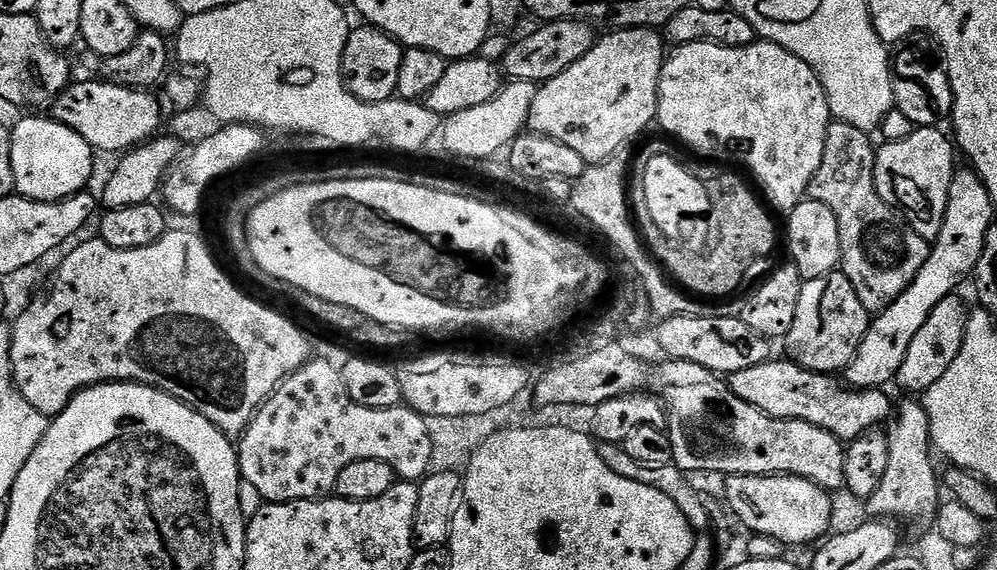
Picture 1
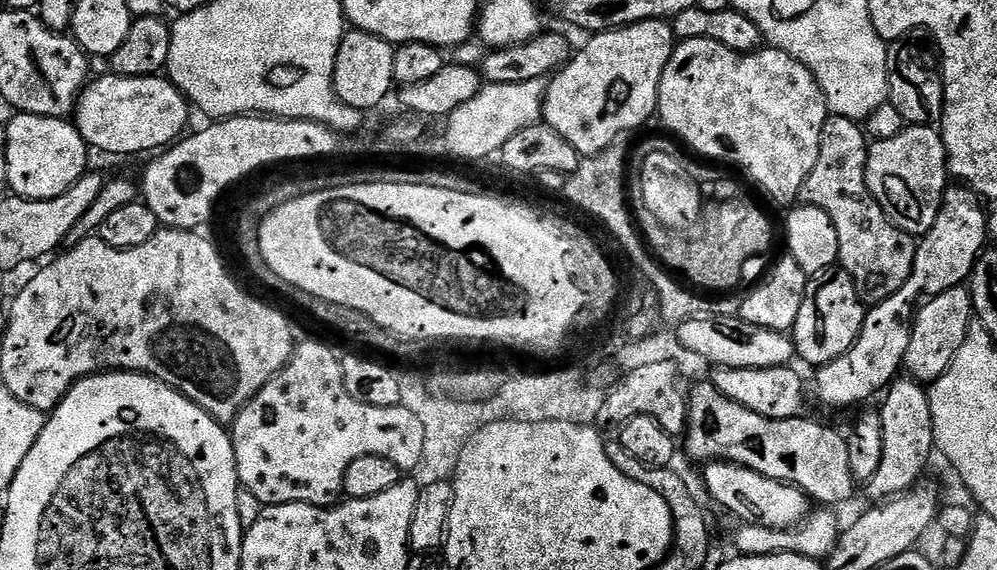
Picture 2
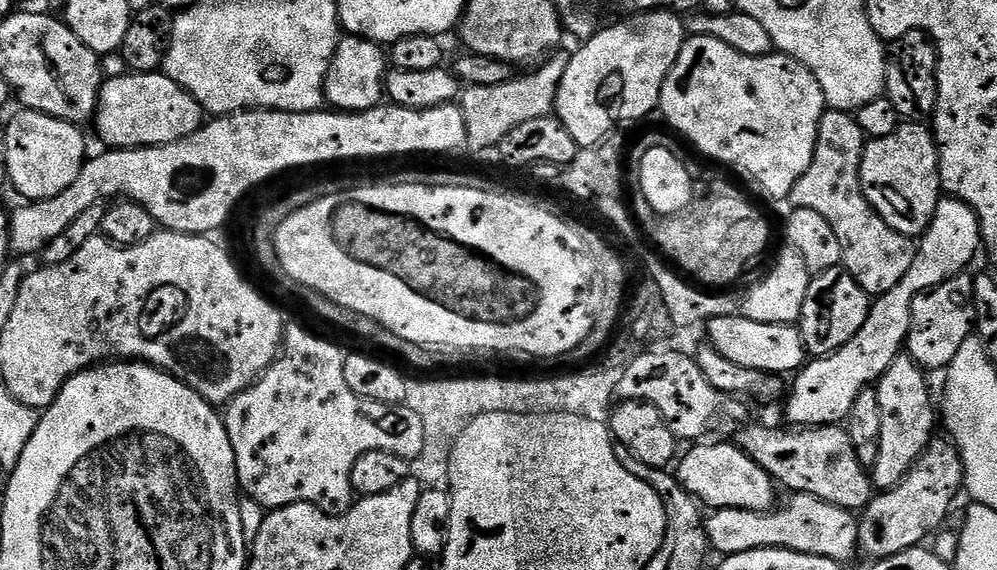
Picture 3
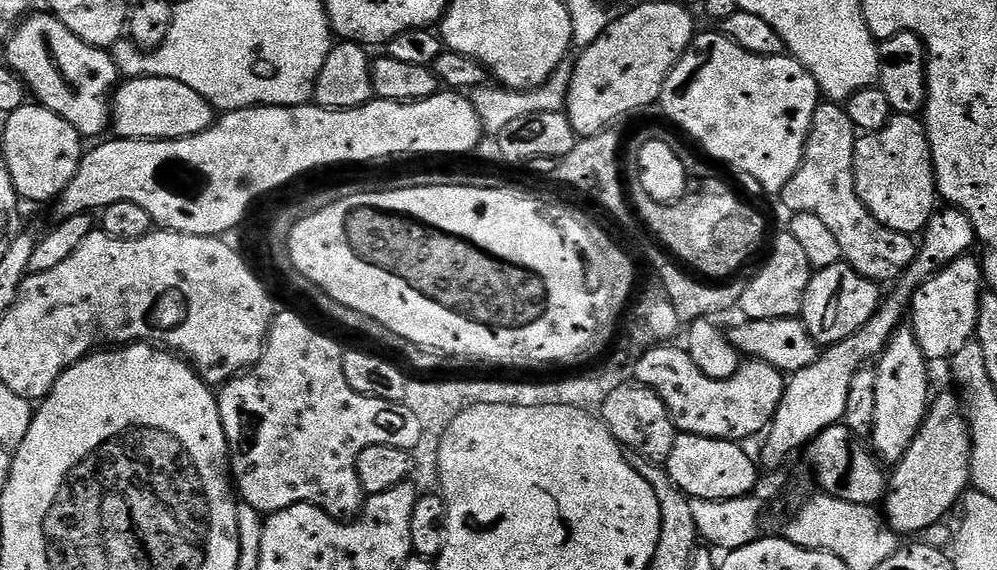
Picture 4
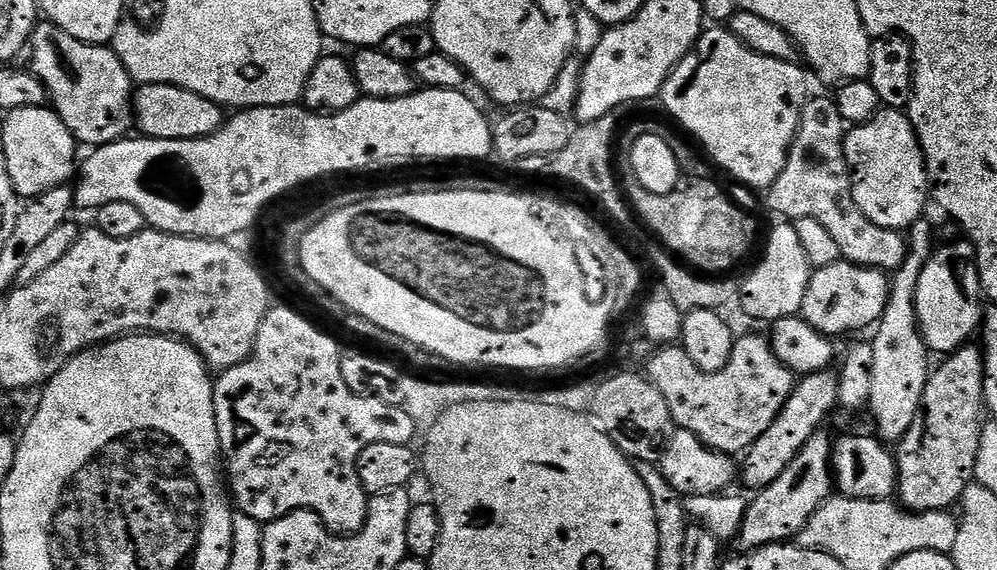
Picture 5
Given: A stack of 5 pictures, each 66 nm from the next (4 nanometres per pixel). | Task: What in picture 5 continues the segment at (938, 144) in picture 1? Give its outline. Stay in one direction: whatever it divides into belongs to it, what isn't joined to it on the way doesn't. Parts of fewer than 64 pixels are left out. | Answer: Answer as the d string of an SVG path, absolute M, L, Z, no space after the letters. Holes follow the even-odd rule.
M884 108L875 119L866 124L849 127L844 140L848 166L852 169L852 193L866 218L883 228L911 229L925 215L924 207L930 204L930 181L924 151L907 111Z

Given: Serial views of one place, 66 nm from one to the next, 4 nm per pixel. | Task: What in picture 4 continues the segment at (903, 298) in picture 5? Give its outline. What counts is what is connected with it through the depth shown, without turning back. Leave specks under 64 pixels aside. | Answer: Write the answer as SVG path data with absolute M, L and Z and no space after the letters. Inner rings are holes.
M901 326L890 338L886 350L875 361L876 385L874 386L874 430L870 437L875 455L885 465L895 466L910 450L910 442L924 425L930 407L928 396L928 368L930 362L918 346L918 338L911 327Z

